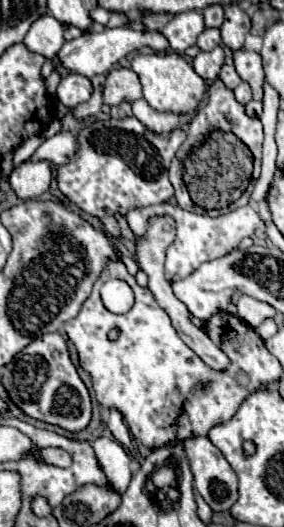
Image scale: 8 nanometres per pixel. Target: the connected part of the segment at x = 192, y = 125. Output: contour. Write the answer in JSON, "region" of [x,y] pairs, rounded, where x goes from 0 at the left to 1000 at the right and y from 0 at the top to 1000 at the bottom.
{"region":[[[771,148],[736,159],[729,186],[715,190],[715,197],[701,201],[701,209],[694,209],[687,220],[673,224],[673,231],[665,231],[665,250],[658,250],[658,269],[665,269],[673,277],[708,277],[732,260],[736,250],[750,250],[757,243],[820,247],[820,254],[835,254],[835,262],[849,262],[849,269],[870,269],[870,277],[877,277],[877,285],[891,285],[891,300],[898,300],[891,342],[905,342],[912,330],[919,330],[919,273],[926,273],[919,231],[912,231],[912,224],[884,224],[884,220],[863,216],[863,201],[849,201],[849,197],[820,186],[820,175],[813,175],[806,167],[792,167],[792,159],[785,159]]]}

